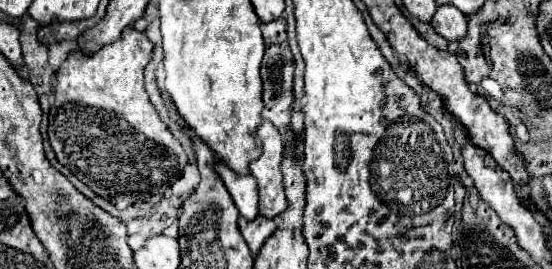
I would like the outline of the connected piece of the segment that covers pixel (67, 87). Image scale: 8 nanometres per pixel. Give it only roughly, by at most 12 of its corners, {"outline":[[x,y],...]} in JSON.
{"outline":[[127,26],[69,52],[51,148],[119,210],[187,164],[143,88],[153,44]]}

